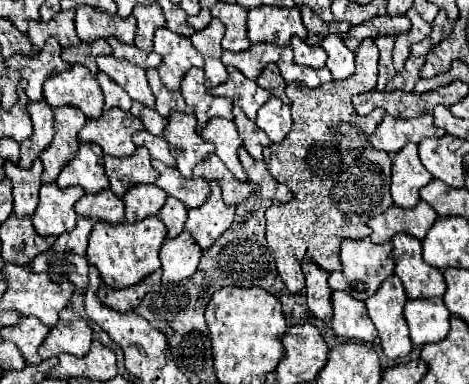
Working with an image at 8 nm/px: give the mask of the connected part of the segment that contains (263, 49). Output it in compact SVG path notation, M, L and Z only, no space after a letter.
M252 44L246 52L224 52L222 64L238 68L248 80L256 80L256 76L264 70L270 62L292 62L292 48L290 46L276 46L276 44Z

